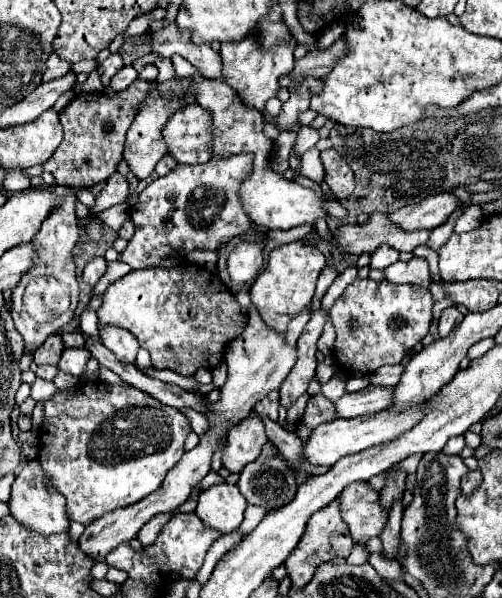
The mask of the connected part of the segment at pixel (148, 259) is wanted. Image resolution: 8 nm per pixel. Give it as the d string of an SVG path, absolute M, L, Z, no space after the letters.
M239 154L227 160L209 160L199 166L177 166L167 176L147 184L131 206L129 214L135 224L135 236L121 252L121 260L135 270L153 268L163 258L187 256L191 250L215 250L223 238L233 238L253 228L237 196L249 172L251 158Z

